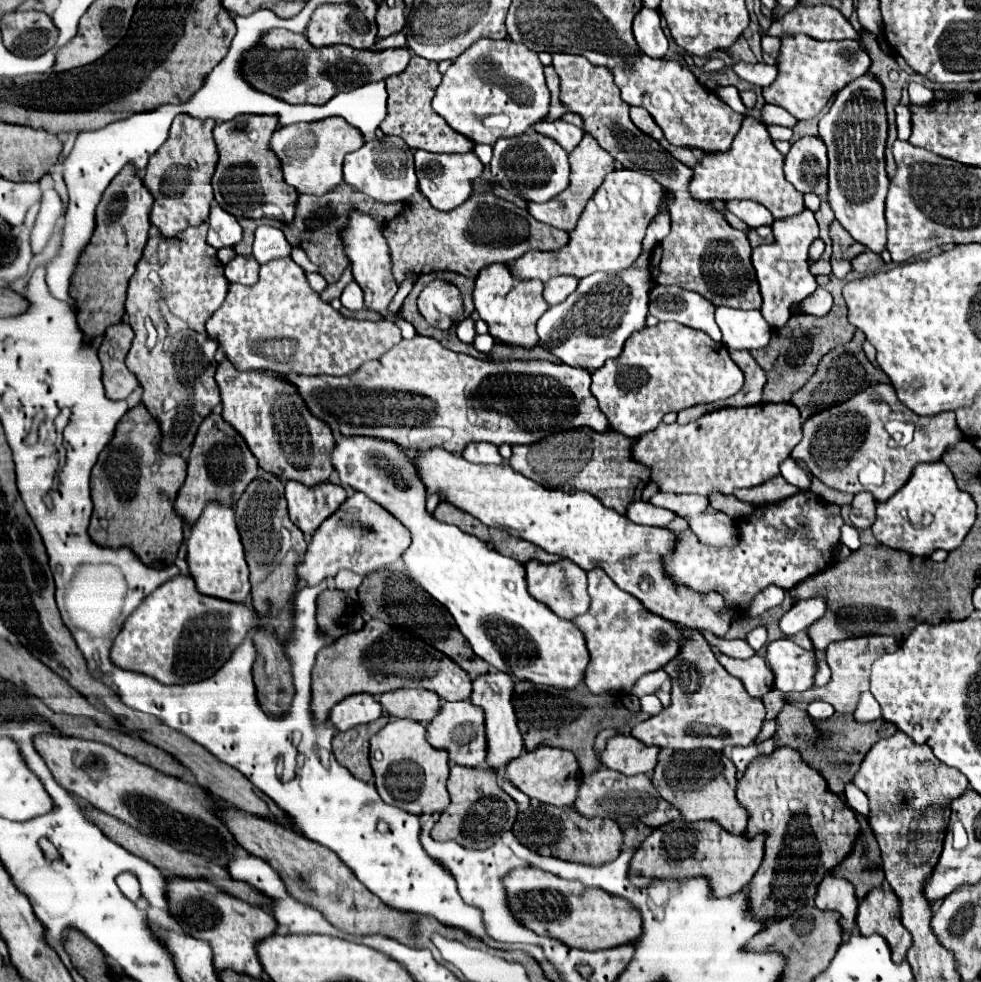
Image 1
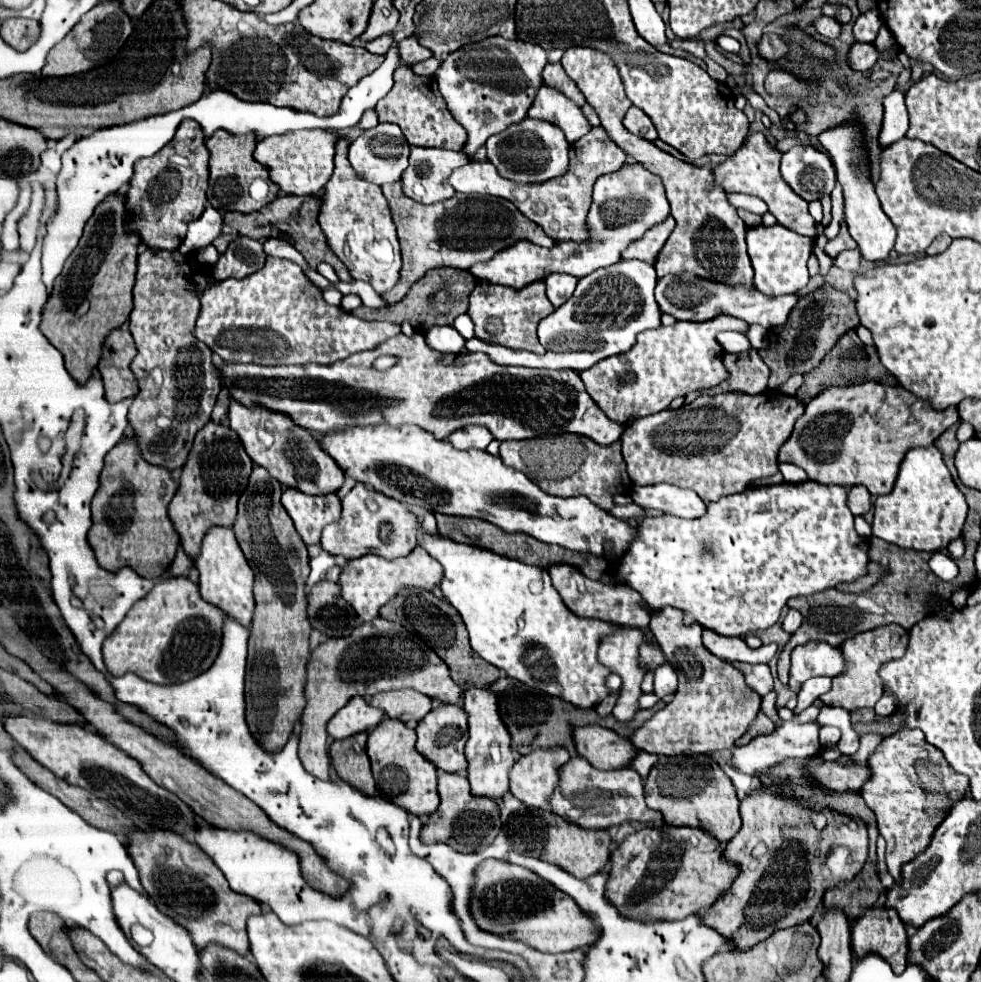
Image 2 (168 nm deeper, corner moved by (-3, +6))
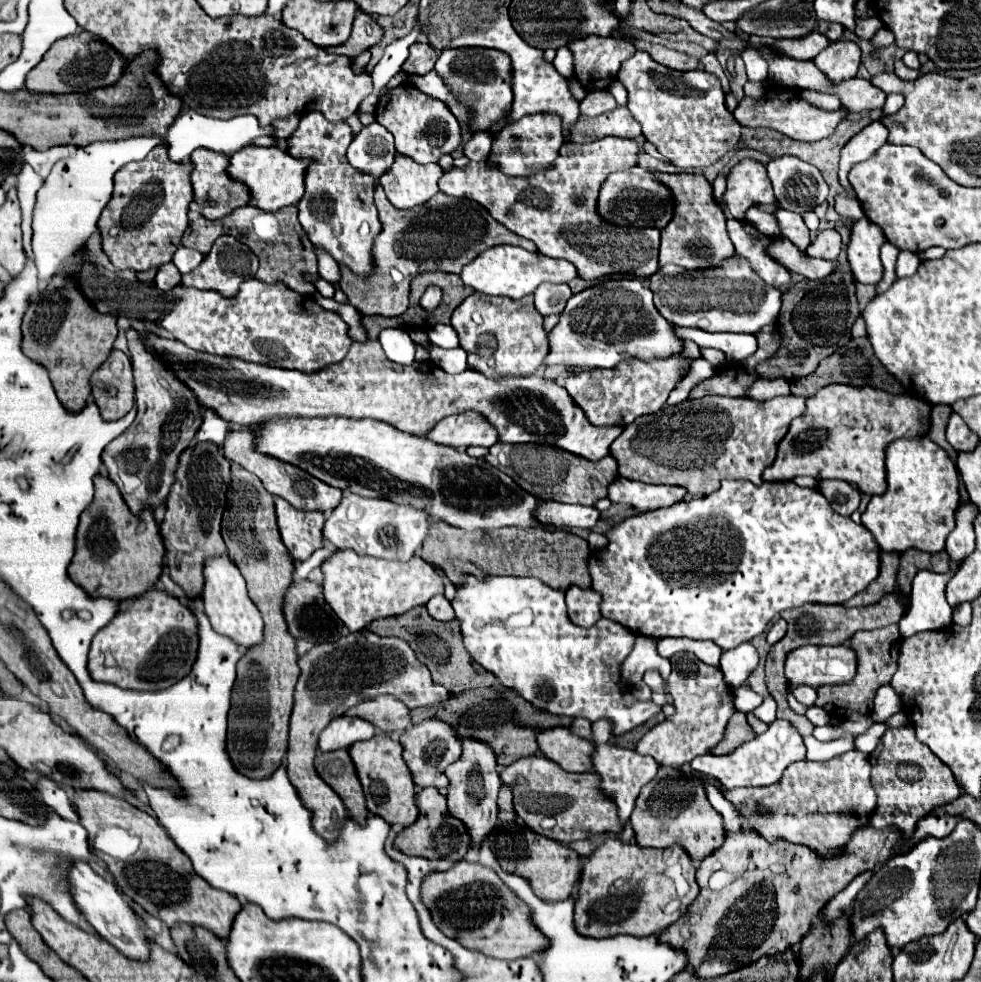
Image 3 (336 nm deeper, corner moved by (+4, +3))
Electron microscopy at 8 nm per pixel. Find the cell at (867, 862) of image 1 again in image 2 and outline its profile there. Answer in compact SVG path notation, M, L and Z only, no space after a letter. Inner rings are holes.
M875 821L867 825L867 831L869 831L869 837L871 837L869 857L867 857L867 863L863 865L861 873L851 881L843 881L843 883L827 889L825 899L823 899L825 905L839 905L841 909L847 909L847 915L851 919L859 917L867 907L875 905L881 891L885 889L881 885L881 879L879 879L879 873L877 873L875 841L879 837L879 831L877 831Z

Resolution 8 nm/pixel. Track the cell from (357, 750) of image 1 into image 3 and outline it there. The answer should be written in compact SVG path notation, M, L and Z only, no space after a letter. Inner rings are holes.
M348 750L318 752L318 756L314 760L314 768L324 778L324 782L334 792L338 792L344 806L348 808L350 818L358 824L364 824L366 816L368 816L366 800L364 800L362 786L356 776L356 770L354 770Z

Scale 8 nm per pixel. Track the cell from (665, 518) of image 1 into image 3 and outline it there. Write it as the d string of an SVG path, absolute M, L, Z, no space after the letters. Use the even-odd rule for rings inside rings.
M546 500L536 508L534 516L542 526L550 528L594 528L600 512L594 506L574 506Z

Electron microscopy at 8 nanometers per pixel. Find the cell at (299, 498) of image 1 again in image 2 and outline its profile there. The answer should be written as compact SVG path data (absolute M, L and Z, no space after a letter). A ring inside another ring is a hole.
M289 487L283 491L281 503L307 545L319 543L323 527L337 521L341 513L341 499L337 493L305 495L299 489Z

